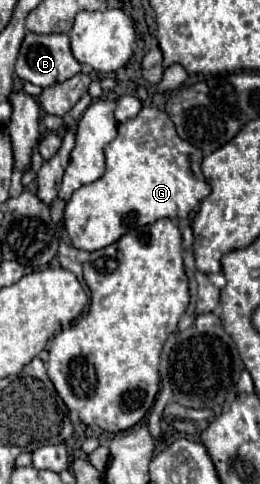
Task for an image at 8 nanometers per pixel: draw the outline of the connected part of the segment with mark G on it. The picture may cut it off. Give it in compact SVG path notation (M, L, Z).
M142 107L134 119L120 123L116 139L112 139L106 145L104 153L106 153L106 173L98 181L80 187L64 209L66 231L70 235L70 243L76 249L84 251L104 249L116 243L122 235L130 233L132 229L150 225L162 217L186 219L192 213L192 209L198 207L206 195L210 195L210 185L206 183L200 171L202 151L180 139L170 117L158 107Z

